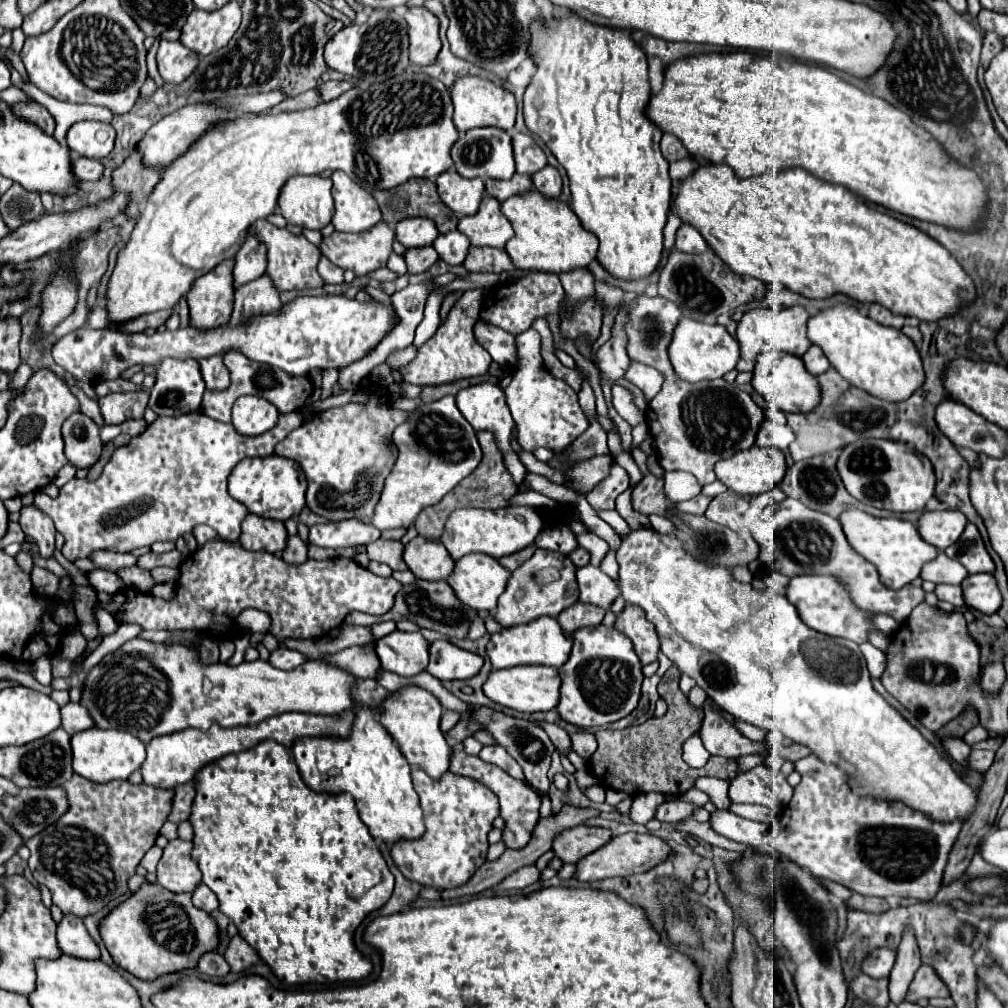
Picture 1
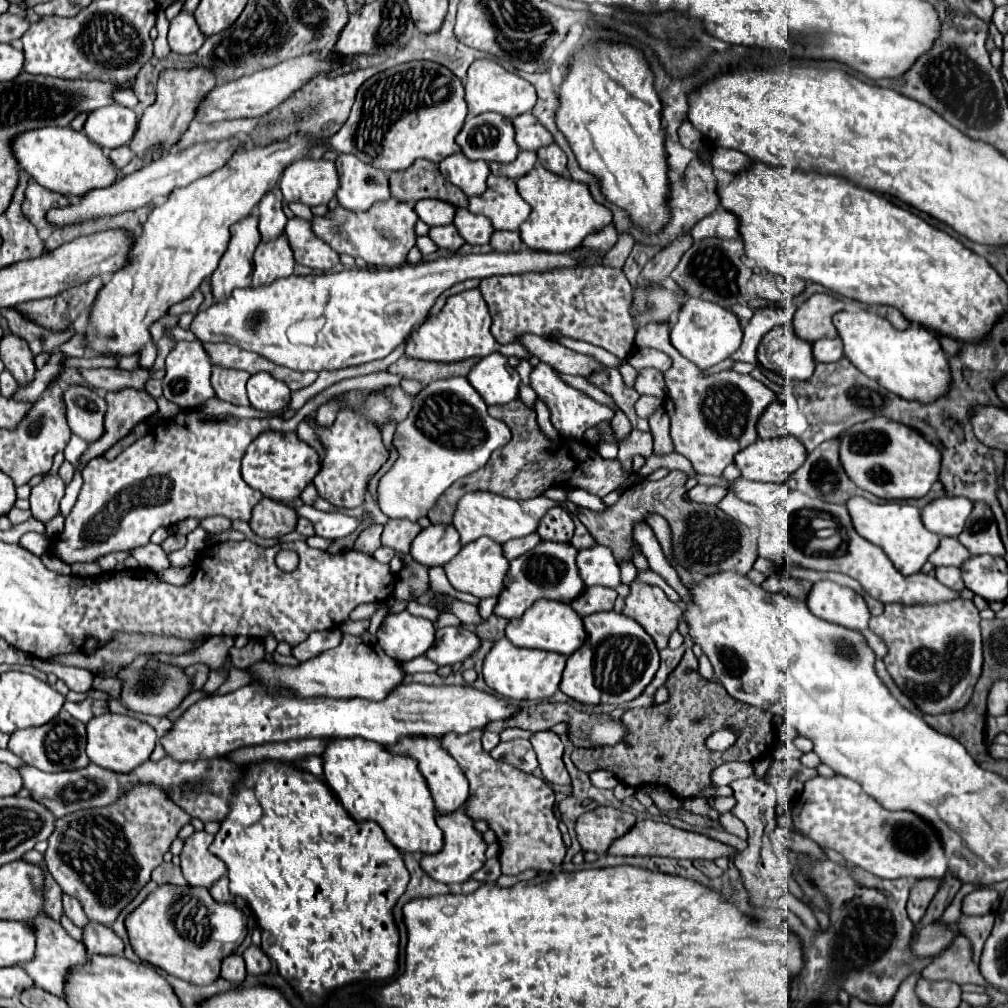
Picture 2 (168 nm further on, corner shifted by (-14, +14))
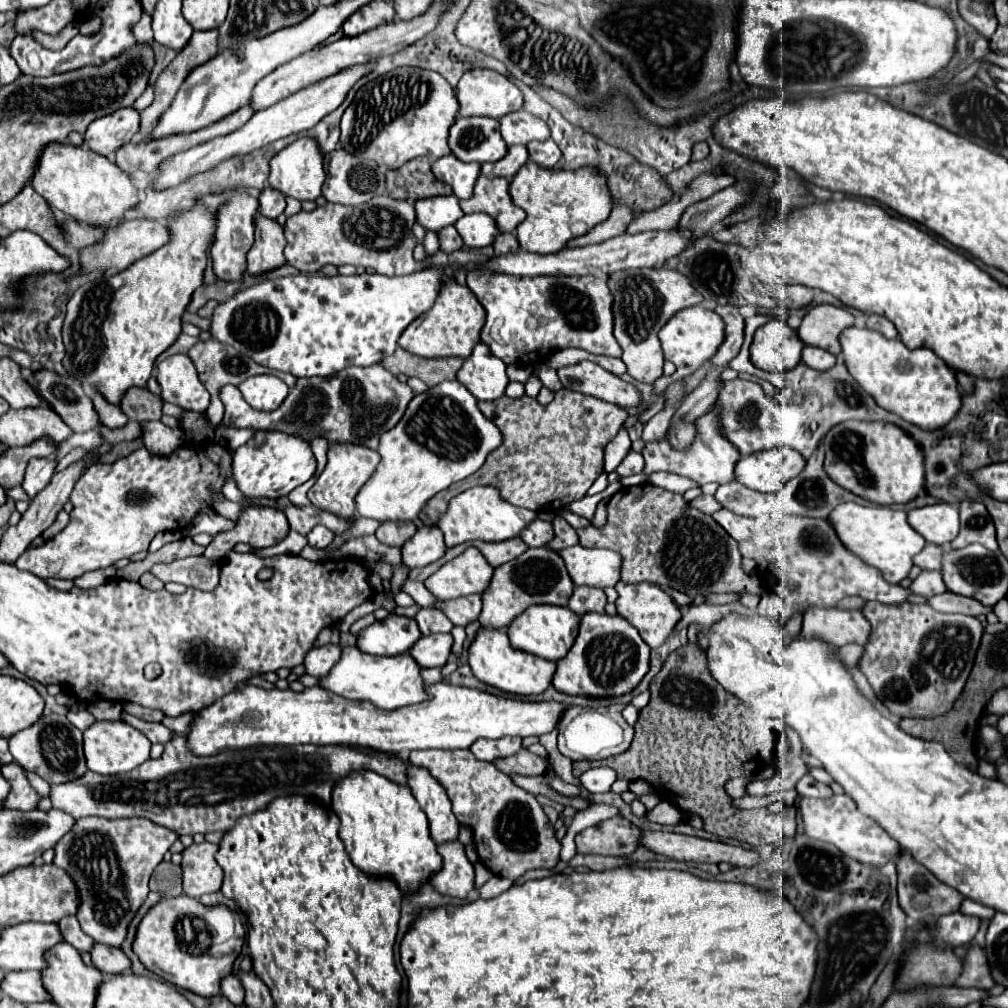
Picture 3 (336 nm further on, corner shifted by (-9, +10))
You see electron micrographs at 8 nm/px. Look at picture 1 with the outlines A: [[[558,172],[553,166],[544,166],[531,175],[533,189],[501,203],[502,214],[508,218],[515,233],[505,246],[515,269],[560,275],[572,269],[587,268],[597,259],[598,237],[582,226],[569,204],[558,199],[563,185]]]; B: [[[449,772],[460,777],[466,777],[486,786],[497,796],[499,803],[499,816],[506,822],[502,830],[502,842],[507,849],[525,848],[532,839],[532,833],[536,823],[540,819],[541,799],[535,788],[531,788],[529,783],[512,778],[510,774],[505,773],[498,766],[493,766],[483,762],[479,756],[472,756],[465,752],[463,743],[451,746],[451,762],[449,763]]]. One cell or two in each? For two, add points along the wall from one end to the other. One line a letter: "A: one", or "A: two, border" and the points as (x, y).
A: two, border (533, 189), (537, 189), (548, 197), (557, 198)
B: one

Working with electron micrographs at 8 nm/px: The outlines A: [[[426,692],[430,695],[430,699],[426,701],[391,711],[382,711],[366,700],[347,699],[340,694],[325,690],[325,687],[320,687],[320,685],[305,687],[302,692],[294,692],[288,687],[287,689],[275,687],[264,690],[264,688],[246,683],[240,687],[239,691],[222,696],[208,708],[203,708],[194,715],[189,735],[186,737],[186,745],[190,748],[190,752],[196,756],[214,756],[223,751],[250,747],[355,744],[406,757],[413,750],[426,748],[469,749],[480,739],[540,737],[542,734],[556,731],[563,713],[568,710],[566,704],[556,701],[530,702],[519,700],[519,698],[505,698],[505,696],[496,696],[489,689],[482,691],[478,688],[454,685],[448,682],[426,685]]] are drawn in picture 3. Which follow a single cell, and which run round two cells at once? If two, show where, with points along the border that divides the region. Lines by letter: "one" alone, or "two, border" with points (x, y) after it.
A: one

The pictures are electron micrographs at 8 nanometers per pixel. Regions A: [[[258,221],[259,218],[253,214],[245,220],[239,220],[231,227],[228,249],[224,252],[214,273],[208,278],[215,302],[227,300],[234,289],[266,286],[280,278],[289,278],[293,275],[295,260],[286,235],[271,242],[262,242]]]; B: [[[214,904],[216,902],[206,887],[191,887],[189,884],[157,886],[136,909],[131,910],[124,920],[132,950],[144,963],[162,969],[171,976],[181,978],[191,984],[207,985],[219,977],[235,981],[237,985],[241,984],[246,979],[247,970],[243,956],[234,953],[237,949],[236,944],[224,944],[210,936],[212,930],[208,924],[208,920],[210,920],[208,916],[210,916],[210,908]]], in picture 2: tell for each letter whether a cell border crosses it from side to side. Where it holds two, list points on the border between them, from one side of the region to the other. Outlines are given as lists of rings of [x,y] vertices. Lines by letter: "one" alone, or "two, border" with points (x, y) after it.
A: two, border (260, 240), (252, 257), (251, 286)
B: two, border (233, 953), (229, 953), (221, 960), (220, 976)

